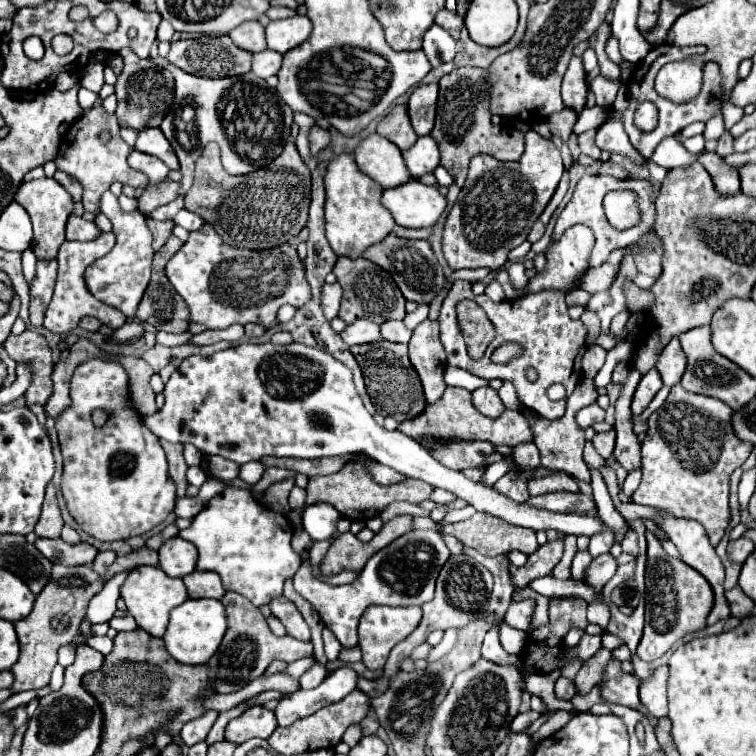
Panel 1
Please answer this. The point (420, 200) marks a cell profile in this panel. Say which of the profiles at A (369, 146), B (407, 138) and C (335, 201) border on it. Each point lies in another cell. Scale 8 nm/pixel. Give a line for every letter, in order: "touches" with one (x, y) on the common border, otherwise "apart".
A: touches (399, 185)
B: apart
C: touches (387, 208)

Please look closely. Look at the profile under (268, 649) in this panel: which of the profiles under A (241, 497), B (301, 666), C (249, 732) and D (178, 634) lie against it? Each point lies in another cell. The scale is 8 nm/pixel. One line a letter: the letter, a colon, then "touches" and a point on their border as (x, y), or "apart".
A: touches (244, 596)
B: touches (300, 657)
C: apart
D: touches (225, 630)

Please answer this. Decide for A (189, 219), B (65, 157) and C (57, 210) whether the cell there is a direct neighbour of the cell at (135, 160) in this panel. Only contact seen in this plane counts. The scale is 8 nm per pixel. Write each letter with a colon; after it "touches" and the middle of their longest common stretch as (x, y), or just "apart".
A: apart
B: touches (136, 169)
C: apart

